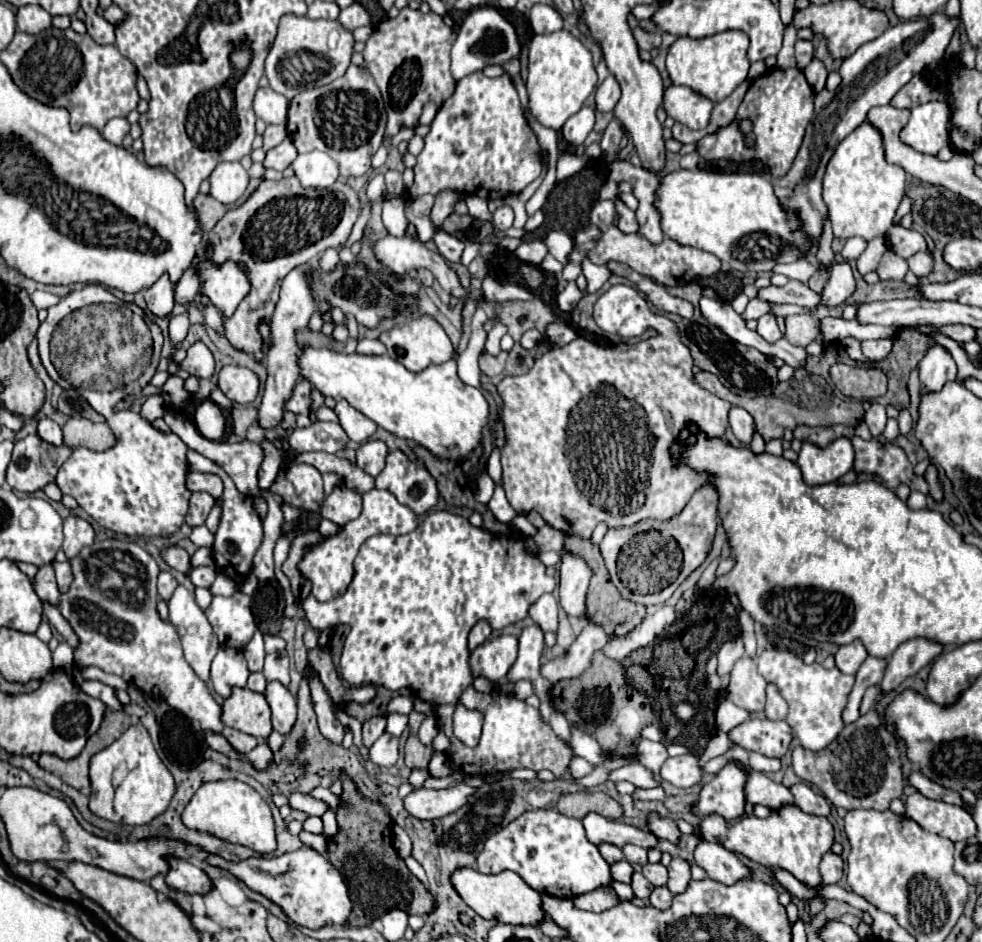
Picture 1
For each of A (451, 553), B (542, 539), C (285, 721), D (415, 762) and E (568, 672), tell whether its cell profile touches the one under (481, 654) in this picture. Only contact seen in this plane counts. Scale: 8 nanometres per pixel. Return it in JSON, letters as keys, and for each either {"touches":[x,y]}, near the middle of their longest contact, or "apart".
{"A":{"touches":[470,666]},"B":"apart","C":"apart","D":"apart","E":"apart"}

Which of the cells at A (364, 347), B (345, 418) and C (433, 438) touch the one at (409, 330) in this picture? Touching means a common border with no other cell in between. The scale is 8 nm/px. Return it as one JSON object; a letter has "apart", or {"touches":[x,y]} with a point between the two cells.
{"A":{"touches":[383,344]},"B":"apart","C":{"touches":[420,370]}}

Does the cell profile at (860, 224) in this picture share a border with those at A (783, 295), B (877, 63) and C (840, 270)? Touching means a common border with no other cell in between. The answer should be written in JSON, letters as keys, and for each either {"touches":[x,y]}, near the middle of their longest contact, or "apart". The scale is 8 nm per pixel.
{"A":"apart","B":{"touches":[827,163]},"C":"apart"}

